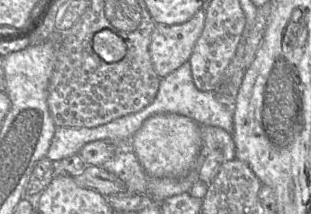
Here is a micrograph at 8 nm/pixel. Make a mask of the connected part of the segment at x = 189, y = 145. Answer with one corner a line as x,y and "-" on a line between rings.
174,113
156,114
147,119
131,139
132,150
151,177
182,177
194,167
202,146
201,125

